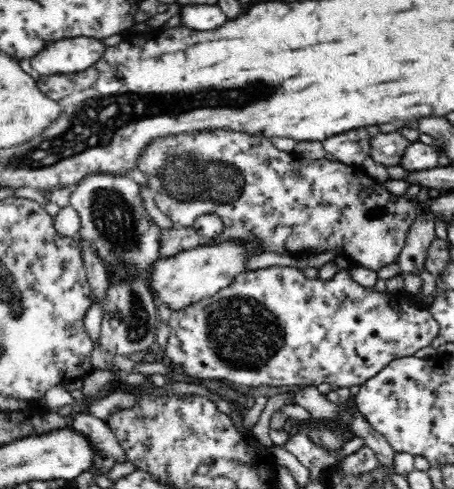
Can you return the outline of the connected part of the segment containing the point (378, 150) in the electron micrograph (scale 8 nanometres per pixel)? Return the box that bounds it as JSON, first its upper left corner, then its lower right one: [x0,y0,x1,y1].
[369,133,408,170]

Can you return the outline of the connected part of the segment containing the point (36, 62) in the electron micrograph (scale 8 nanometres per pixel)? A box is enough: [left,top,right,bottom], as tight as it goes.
[30,37,106,74]

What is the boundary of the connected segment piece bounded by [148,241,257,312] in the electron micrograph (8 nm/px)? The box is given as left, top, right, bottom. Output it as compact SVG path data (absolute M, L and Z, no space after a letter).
M226 241L214 245L198 245L190 250L182 251L176 256L160 258L154 264L148 280L148 289L154 300L174 311L185 309L188 305L213 297L218 290L228 286L234 276L244 272L244 262L257 252L251 244L240 241Z

